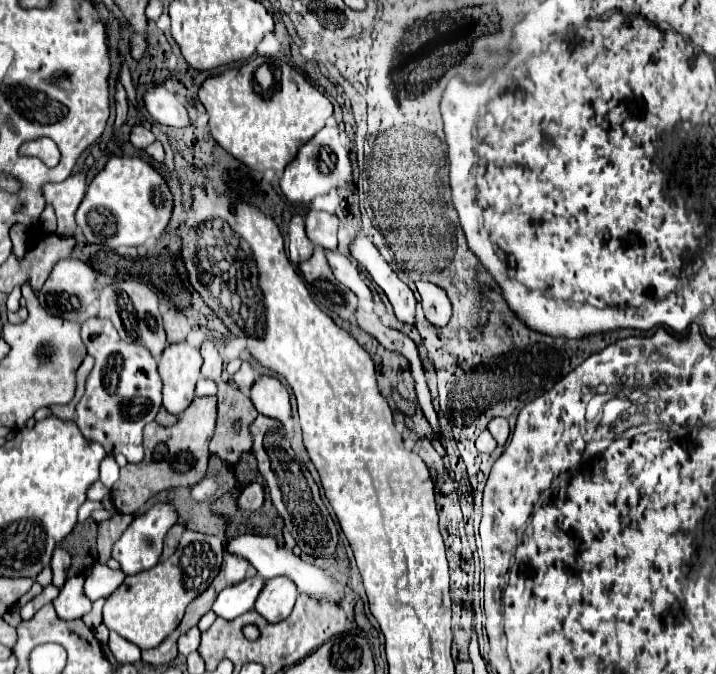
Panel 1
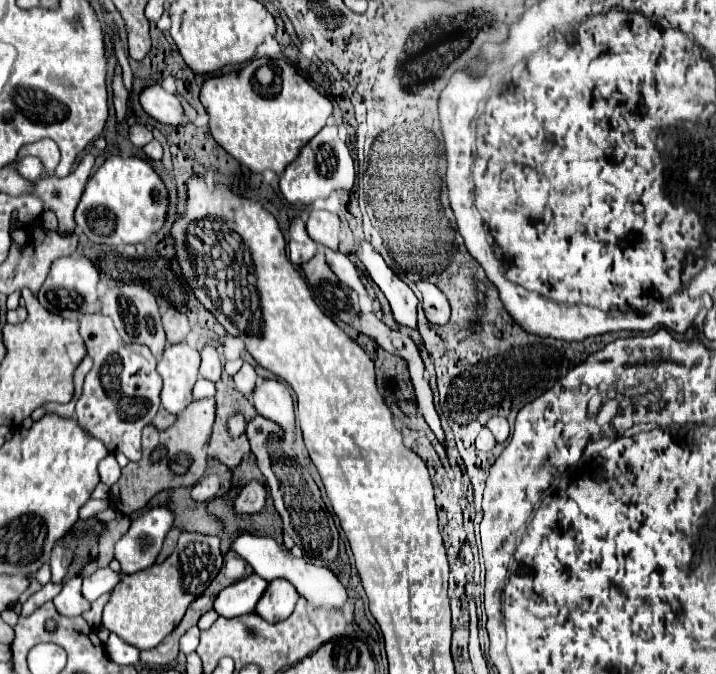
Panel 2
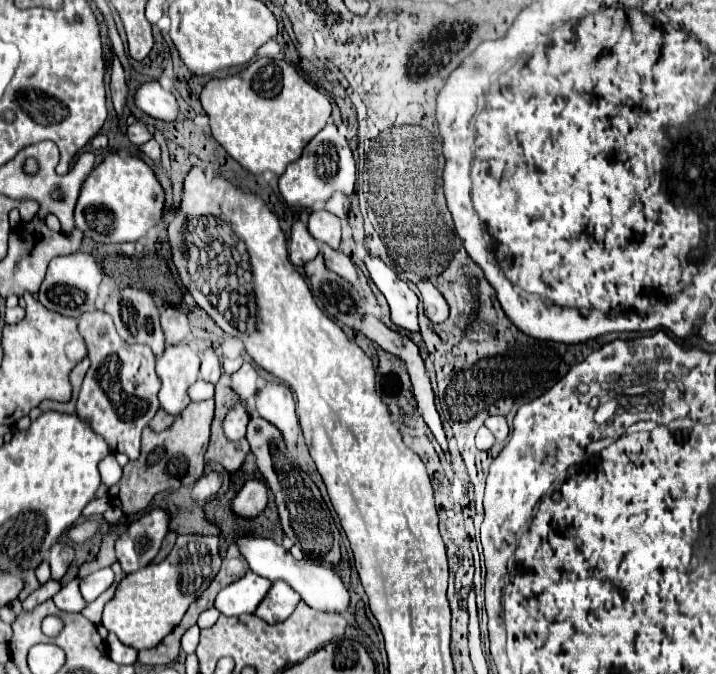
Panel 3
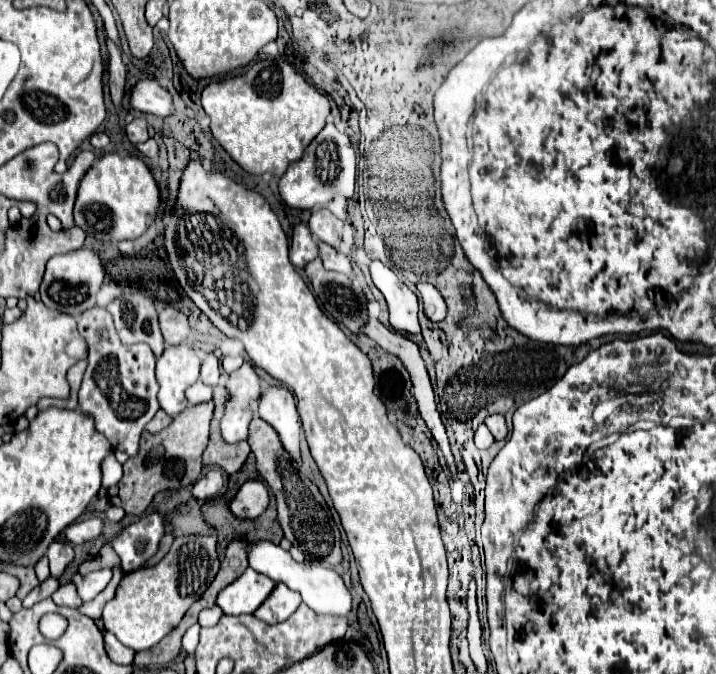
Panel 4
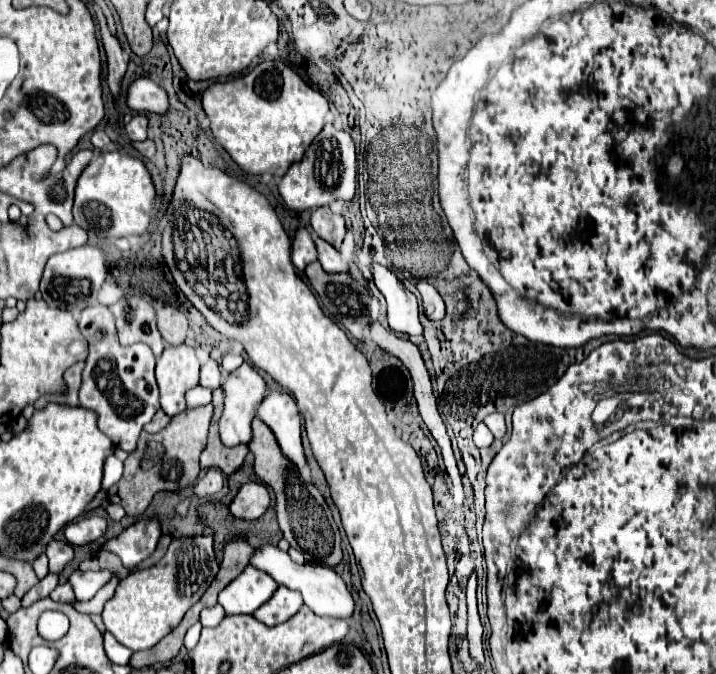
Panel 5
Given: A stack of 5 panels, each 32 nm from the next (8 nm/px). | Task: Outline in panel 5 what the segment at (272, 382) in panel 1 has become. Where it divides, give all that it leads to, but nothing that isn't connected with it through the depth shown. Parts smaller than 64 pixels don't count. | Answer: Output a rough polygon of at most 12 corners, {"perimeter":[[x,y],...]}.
{"perimeter":[[270,390],[258,418],[272,428],[284,456],[306,464],[302,418],[286,390]]}

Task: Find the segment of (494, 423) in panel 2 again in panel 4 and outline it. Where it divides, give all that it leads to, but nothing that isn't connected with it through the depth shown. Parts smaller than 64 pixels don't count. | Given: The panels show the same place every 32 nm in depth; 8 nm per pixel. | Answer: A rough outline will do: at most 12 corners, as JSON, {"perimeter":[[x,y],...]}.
{"perimeter":[[502,414],[484,420],[496,440],[504,440],[508,426]]}

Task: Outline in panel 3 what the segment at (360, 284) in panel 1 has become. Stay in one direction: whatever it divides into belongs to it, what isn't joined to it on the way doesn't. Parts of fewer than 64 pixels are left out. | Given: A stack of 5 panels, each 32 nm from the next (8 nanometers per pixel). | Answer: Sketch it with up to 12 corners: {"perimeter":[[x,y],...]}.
{"perimeter":[[322,246],[326,266],[350,284],[358,282],[352,260]]}

